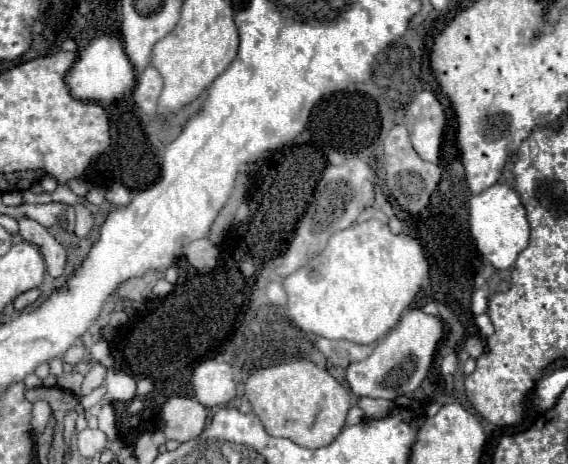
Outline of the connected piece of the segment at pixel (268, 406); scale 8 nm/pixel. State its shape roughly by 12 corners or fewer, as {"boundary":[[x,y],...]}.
{"boundary":[[310,360],[254,372],[246,396],[270,436],[328,446],[348,390]]}

